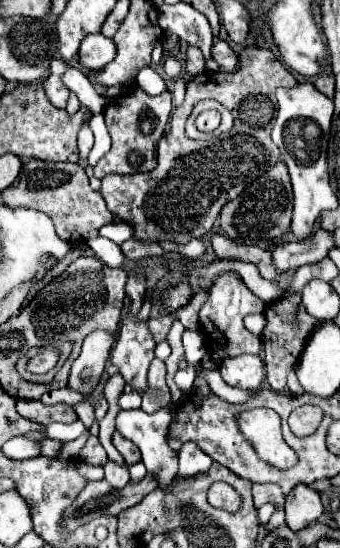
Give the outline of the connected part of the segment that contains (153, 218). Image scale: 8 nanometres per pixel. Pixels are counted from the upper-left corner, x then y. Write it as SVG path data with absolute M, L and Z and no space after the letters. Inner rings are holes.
M248 46L240 54L240 66L236 72L202 72L186 86L186 100L180 108L174 110L170 120L170 130L160 138L160 150L158 150L158 166L148 174L108 174L102 178L102 198L106 200L108 210L122 222L128 222L134 226L134 238L142 242L176 242L176 244L188 244L194 238L204 238L212 232L214 222L226 202L232 198L238 198L242 190L256 180L260 174L268 172L270 166L280 162L280 150L270 138L272 130L272 116L276 110L276 96L274 90L278 86L294 88L298 80L284 68L280 60L272 54L272 50ZM200 100L216 100L222 106L226 106L234 116L234 126L224 132L224 136L212 138L212 140L190 140L184 132L184 124L188 120L188 112L200 102Z

